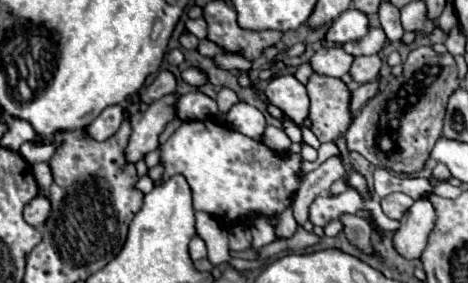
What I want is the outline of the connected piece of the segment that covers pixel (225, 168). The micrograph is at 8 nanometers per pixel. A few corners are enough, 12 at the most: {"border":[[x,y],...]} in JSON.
{"border":[[218,118],[182,122],[154,184],[184,176],[194,210],[276,228],[302,154]]}

